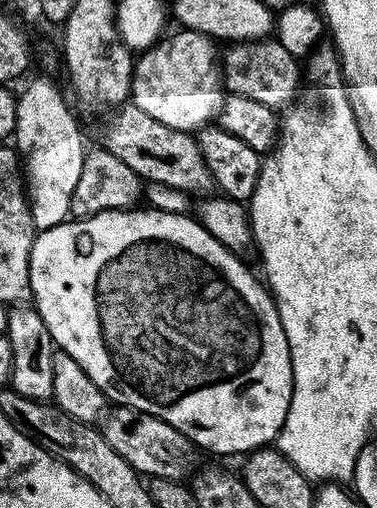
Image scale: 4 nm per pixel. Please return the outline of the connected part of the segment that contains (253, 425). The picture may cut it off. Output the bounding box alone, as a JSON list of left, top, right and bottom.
[31,208,293,454]

